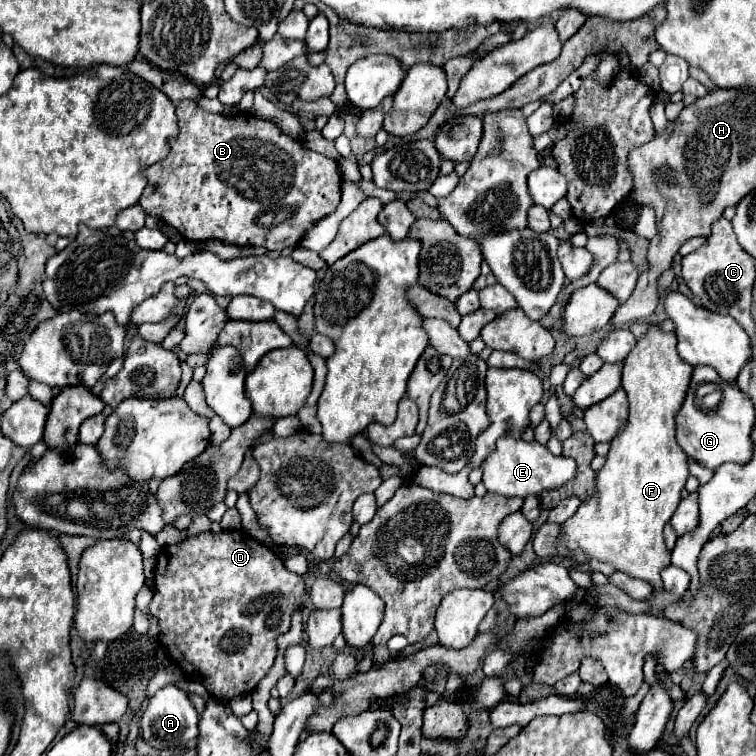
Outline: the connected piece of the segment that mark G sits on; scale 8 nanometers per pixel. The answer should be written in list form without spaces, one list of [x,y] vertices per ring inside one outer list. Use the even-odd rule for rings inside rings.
[[[699,365],[693,369],[685,401],[677,411],[677,441],[691,459],[709,469],[715,469],[727,461],[747,463],[753,453],[753,443],[749,437],[753,419],[755,411],[751,399],[743,395],[735,385],[731,387],[731,383],[725,383],[713,367]],[[713,391],[717,395],[717,405],[701,407],[701,399]]]

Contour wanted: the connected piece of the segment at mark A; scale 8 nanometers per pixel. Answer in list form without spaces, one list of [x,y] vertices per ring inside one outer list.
[[[167,685],[157,689],[157,693],[149,699],[147,709],[141,715],[141,737],[145,743],[149,743],[155,749],[165,747],[183,747],[189,741],[199,737],[199,715],[191,701],[187,699],[187,693],[181,691],[177,685]]]

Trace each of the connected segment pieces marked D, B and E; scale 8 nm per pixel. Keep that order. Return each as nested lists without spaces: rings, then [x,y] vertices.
[[[219,531],[191,535],[177,545],[163,547],[155,565],[151,615],[161,625],[159,643],[167,649],[171,663],[179,663],[181,671],[203,683],[207,693],[215,699],[231,699],[235,695],[249,695],[273,665],[277,645],[275,639],[289,631],[291,615],[303,607],[307,589],[303,577],[285,569],[275,553],[247,535],[245,531]]]
[[[185,99],[177,107],[179,135],[169,139],[169,155],[143,169],[147,187],[139,205],[147,215],[159,217],[175,227],[187,241],[217,239],[239,247],[265,247],[281,253],[299,245],[305,233],[323,217],[335,211],[341,199],[341,175],[337,161],[307,149],[301,141],[285,135],[273,121],[259,119],[251,113],[227,117],[207,113],[193,101]]]
[[[513,437],[497,439],[497,449],[483,461],[483,485],[487,491],[505,497],[539,497],[543,491],[559,489],[575,477],[575,461],[569,457],[555,457],[545,445],[537,441],[523,441]]]

